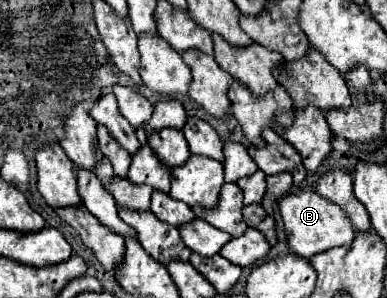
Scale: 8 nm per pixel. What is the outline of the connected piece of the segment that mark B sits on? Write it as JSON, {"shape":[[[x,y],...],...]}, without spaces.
{"shape":[[[312,188],[302,190],[298,194],[286,194],[284,198],[280,198],[278,206],[286,226],[290,250],[302,258],[312,258],[318,252],[324,252],[334,246],[344,246],[354,240],[354,228],[346,212],[334,202],[318,196]]]}

